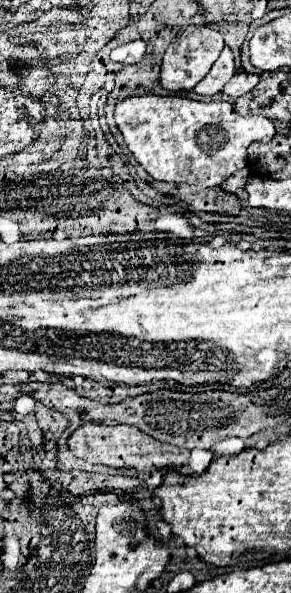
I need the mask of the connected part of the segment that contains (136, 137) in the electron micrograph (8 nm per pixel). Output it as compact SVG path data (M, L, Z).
M143 95L127 97L115 107L115 123L137 159L155 181L217 187L247 165L247 147L255 141L269 143L275 135L265 115L239 115L227 101L191 101L187 97Z

